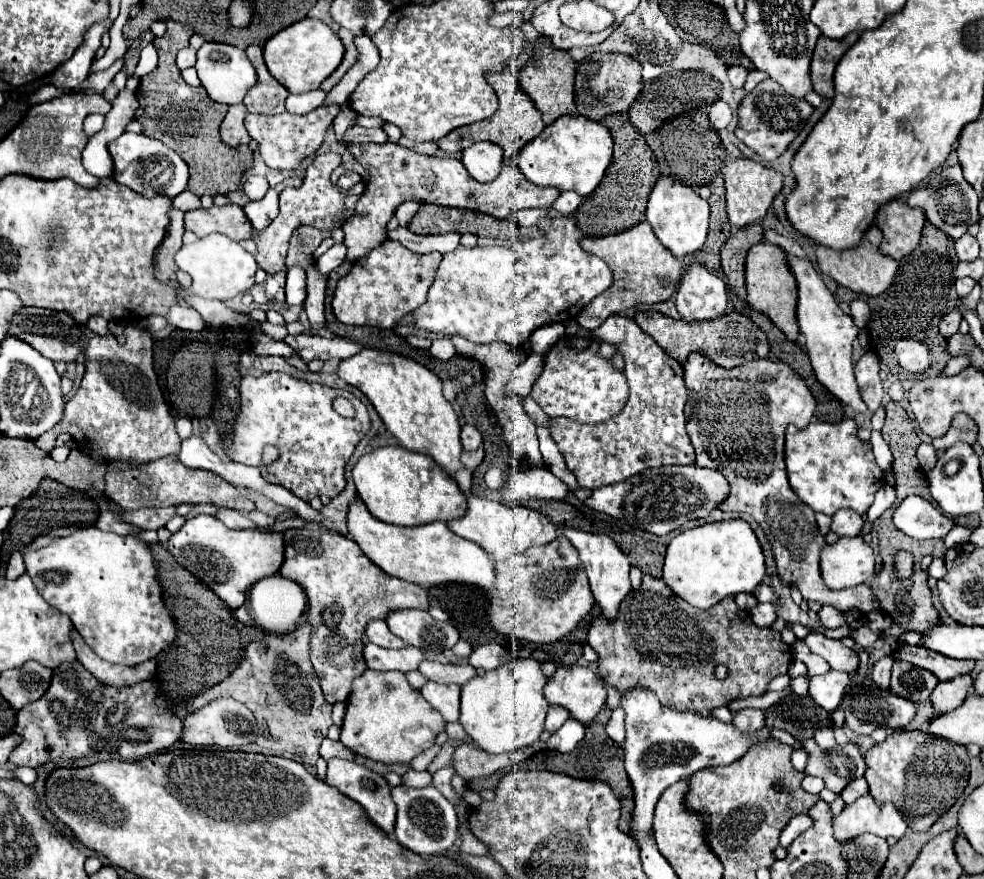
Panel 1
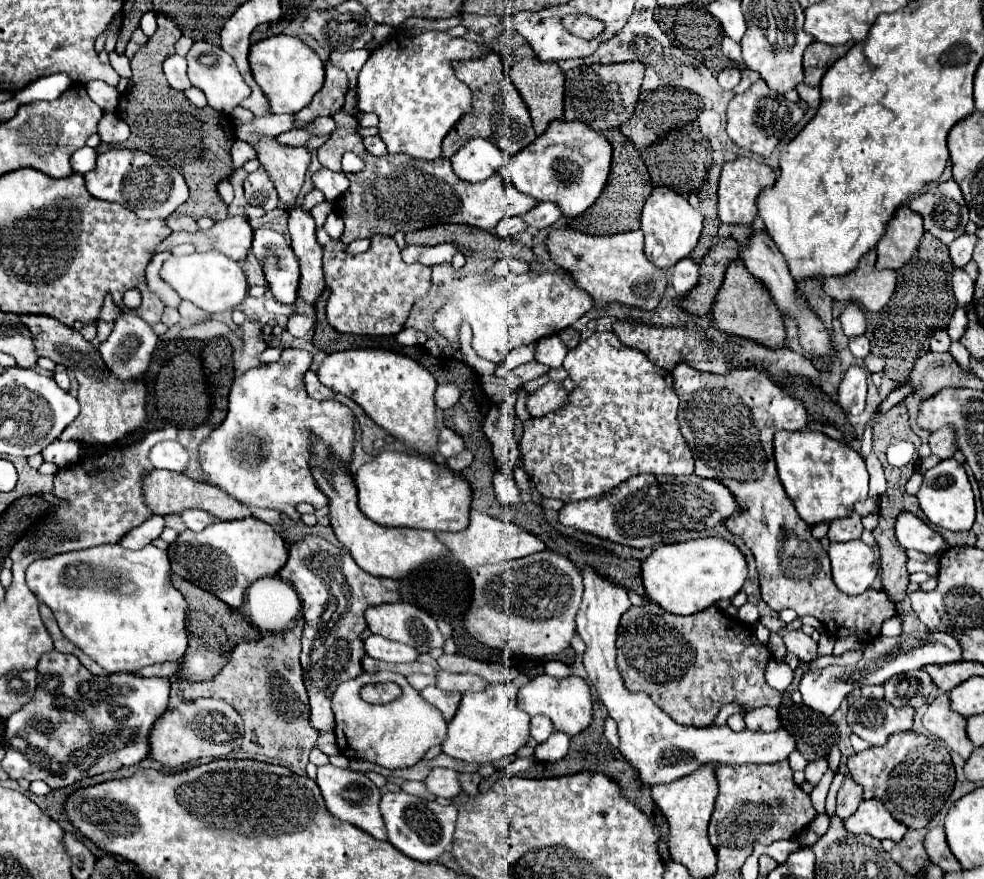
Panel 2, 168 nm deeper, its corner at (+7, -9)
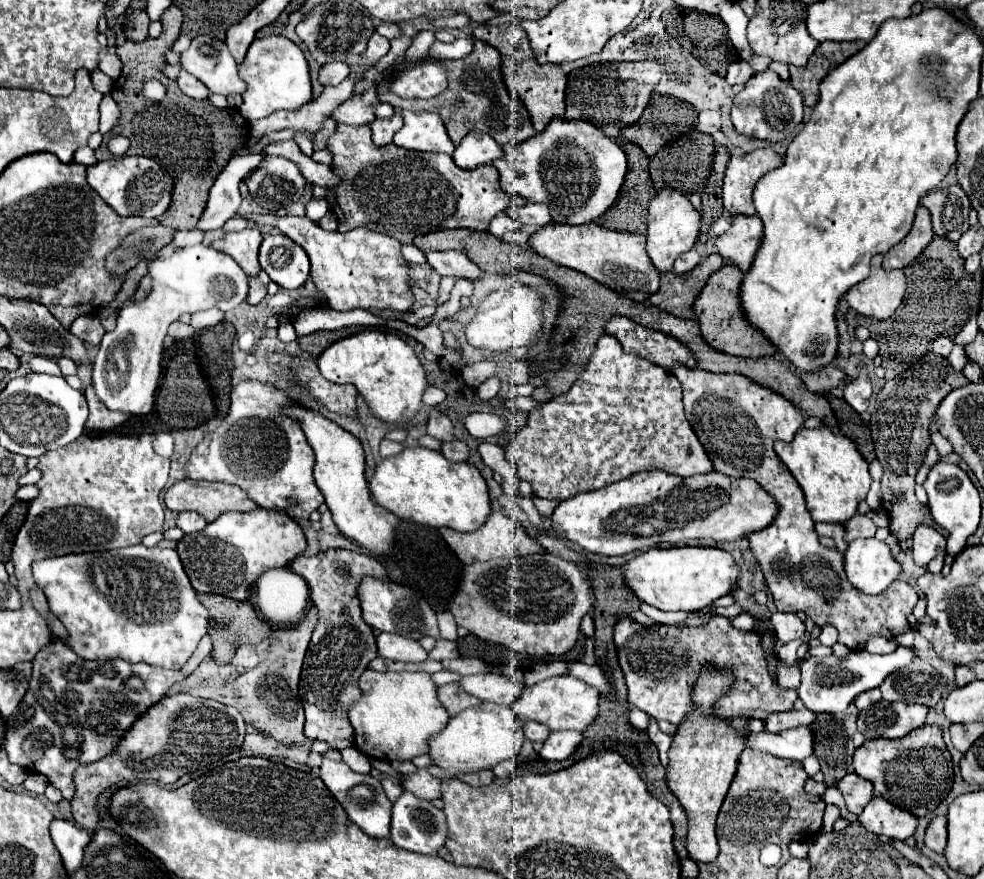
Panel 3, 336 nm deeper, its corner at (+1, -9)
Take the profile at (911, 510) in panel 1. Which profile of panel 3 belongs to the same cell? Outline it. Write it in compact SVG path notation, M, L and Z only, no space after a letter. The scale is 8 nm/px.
M918 526L914 532L912 558L920 568L926 568L932 558L936 558L946 548L946 538L932 526Z

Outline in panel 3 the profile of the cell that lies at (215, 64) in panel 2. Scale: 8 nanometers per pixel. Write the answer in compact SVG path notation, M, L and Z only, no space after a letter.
M196 36L182 54L182 68L196 76L212 94L242 94L246 84L238 78L238 66L228 46L210 36Z

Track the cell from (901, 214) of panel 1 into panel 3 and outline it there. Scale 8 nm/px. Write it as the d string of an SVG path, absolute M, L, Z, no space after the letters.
M920 206L916 210L916 220L910 234L884 256L884 268L886 270L906 268L914 258L918 258L918 254L928 246L932 238L934 238L934 232L930 222L930 212L924 206Z

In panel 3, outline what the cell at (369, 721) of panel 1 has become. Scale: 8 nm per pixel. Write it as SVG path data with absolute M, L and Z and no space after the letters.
M364 670L358 682L362 696L350 706L348 718L354 726L354 746L368 758L412 760L428 752L430 734L448 724L448 712L438 702L436 684L426 672L374 672Z

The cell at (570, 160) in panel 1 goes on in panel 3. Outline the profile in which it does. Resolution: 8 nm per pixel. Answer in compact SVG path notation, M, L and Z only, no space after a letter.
M554 118L546 130L520 144L508 144L506 156L494 160L508 194L546 204L556 224L588 224L602 216L618 198L626 178L624 150L590 122Z

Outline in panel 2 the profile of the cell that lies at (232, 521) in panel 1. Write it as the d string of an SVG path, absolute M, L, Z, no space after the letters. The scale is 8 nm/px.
M184 510L182 512L182 520L184 520L184 524L190 528L190 530L194 530L194 532L202 532L208 524L212 524L212 520L216 520L216 518L212 518L212 514L208 514L208 512L204 512L204 510Z

